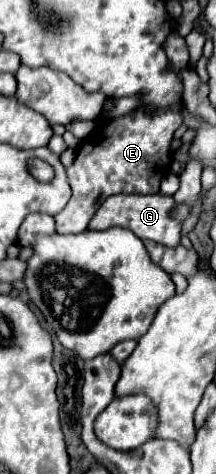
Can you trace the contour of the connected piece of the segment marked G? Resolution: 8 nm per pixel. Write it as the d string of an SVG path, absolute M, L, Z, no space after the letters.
M121 193L121 195L107 197L103 201L103 205L97 209L97 213L93 215L87 229L103 231L103 229L119 225L119 227L133 231L139 239L151 239L151 241L161 243L165 247L177 247L179 239L181 239L183 223L171 215L175 211L175 207L177 207L177 203L171 195L161 195L161 193L155 193L155 195L139 195L139 193L125 195L125 193Z

